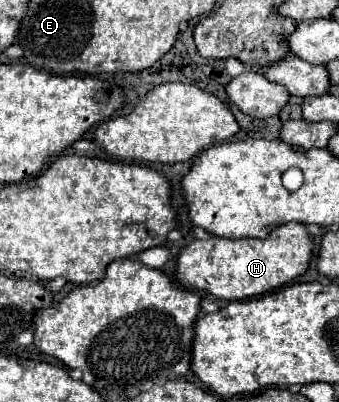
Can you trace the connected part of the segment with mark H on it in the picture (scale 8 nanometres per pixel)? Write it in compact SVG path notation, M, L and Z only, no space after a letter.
M303 223L275 227L265 239L195 239L177 255L175 277L183 287L205 291L217 299L239 301L273 291L307 271L313 241Z

